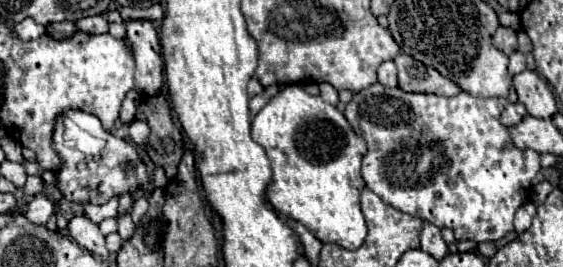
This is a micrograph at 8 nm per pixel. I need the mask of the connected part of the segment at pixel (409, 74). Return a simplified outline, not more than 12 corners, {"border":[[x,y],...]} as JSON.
{"border":[[399,53],[399,87],[409,93],[453,97],[461,87]]}

